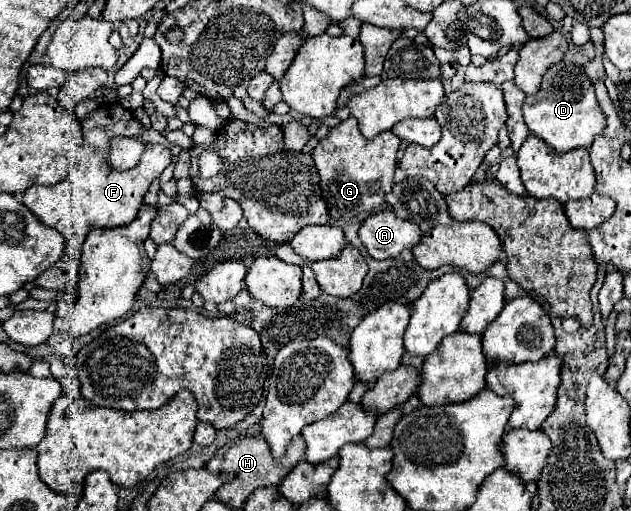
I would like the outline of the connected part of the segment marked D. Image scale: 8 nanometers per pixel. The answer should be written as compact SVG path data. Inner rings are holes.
M566 61L548 69L542 87L538 93L526 97L522 111L530 133L544 139L544 143L558 153L566 153L576 147L590 147L596 135L604 129L604 115L596 103L590 79L578 65Z

